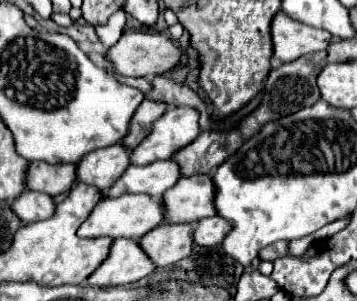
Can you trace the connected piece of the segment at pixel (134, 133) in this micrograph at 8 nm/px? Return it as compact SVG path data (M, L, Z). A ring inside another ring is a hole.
M143 101L141 107L135 111L135 115L131 117L131 123L129 123L129 131L127 135L123 137L123 147L137 147L139 141L151 131L151 125L155 119L159 119L163 113L165 113L167 105L165 103L157 103L157 101Z

